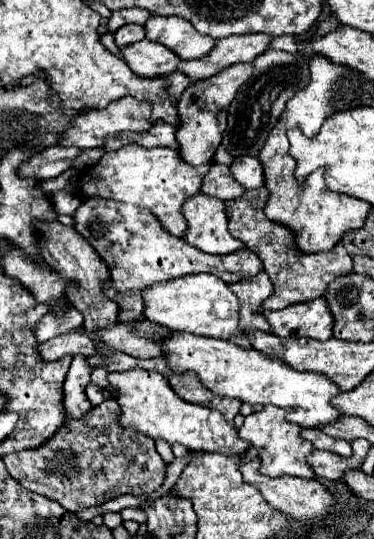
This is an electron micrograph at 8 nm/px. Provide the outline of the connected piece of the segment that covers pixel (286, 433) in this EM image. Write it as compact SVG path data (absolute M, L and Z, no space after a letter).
M264 406L262 412L254 412L250 416L246 416L242 428L238 428L238 436L242 436L244 440L250 440L252 446L256 448L264 448L264 452L260 454L262 460L262 474L276 478L276 476L300 476L306 480L314 480L314 470L308 464L308 456L314 452L314 444L306 442L300 438L300 426L294 422L288 422L286 416L290 414L290 408L278 408L278 406Z

